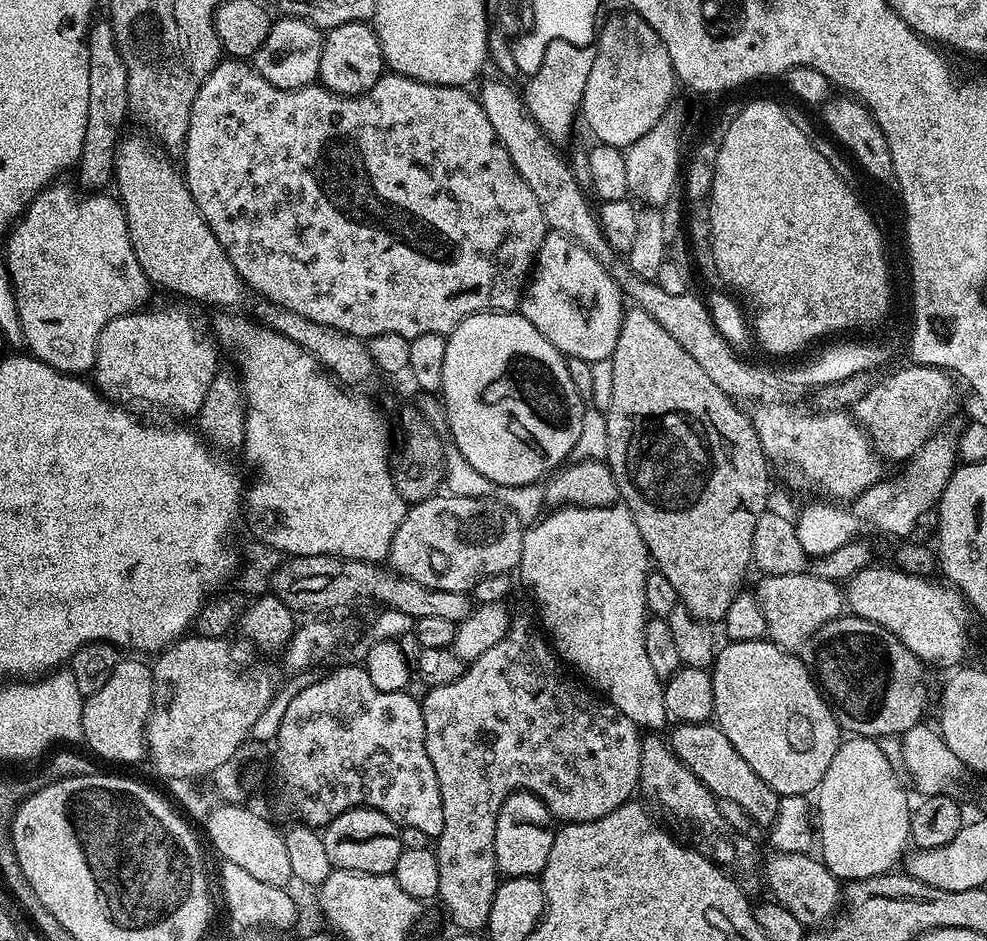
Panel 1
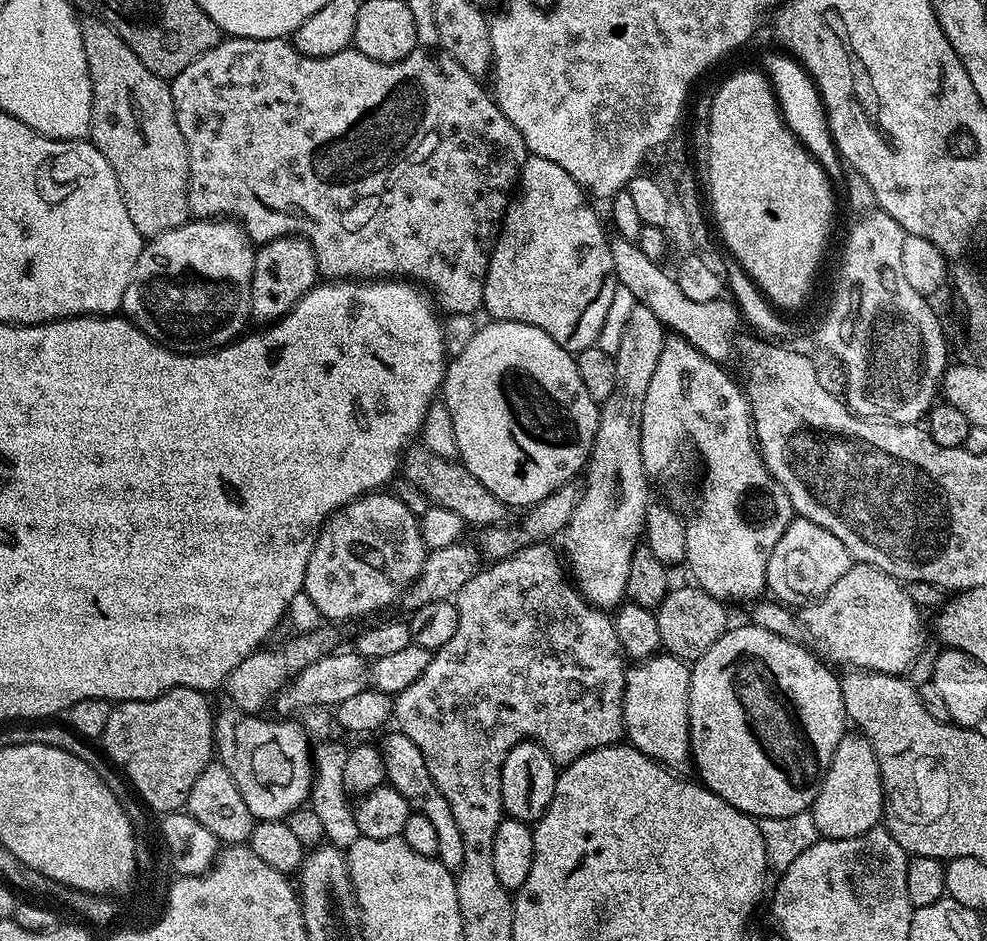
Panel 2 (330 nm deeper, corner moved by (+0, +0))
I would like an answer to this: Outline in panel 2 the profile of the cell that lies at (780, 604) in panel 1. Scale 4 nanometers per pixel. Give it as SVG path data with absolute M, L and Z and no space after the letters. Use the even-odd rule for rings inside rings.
M853 563L852 567L816 600L810 600L798 612L798 624L829 661L848 664L849 669L881 672L887 676L907 673L912 659L920 652L920 615L922 609L910 600L905 585L872 564Z

